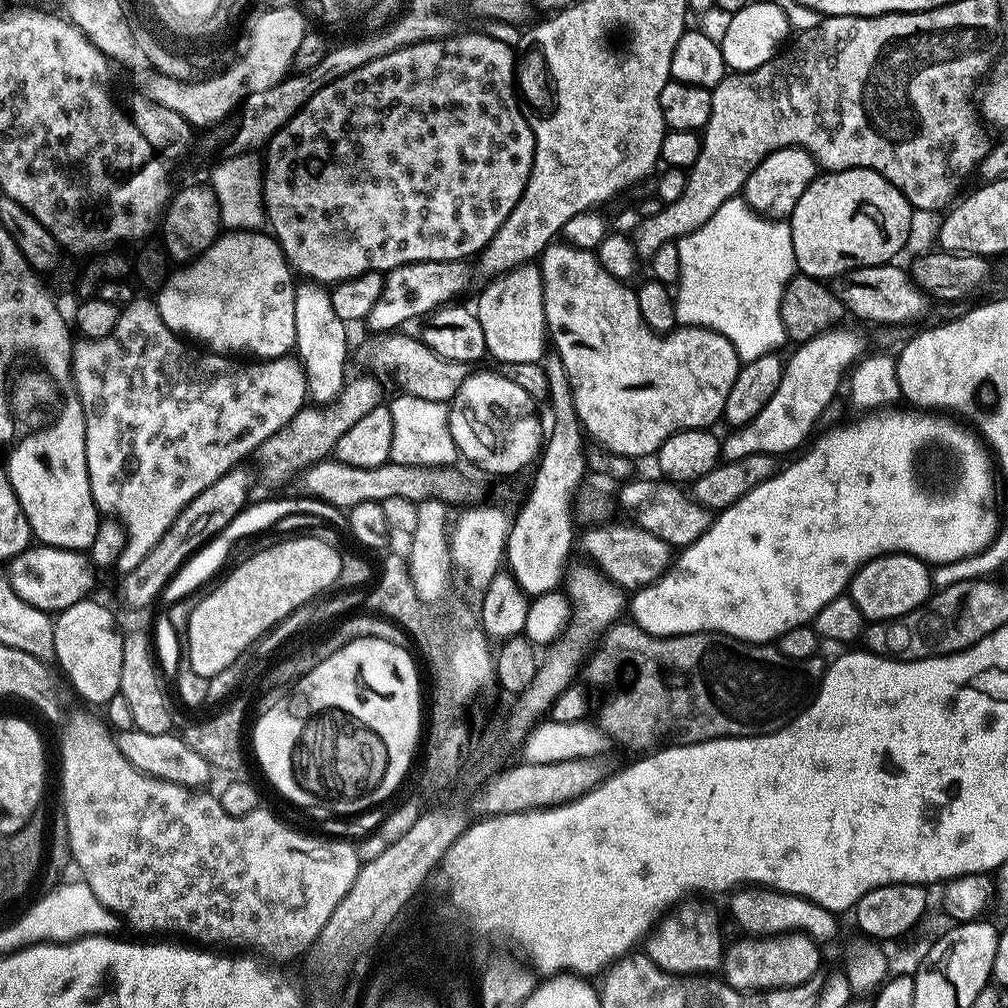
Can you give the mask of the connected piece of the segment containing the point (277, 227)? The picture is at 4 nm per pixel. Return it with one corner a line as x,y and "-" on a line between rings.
468,32
465,36
456,35
394,50
394,54
386,54
386,58
374,58
374,62
322,86
268,141
268,153
262,156
266,224
280,244
288,267
297,277
305,276
302,277
305,281
321,286
335,286
367,272
387,274
398,266
414,262
468,260
475,252
476,255
483,253
498,226
502,226
510,210
518,206
518,198
522,198
526,190
534,162
536,133
524,117
522,101
516,90
513,45
502,42
494,34
483,36
480,32

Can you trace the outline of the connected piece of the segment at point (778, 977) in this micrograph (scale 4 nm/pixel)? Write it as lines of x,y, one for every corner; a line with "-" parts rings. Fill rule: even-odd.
787,932
782,936
740,938
727,945
722,965
722,979
739,992
773,992
804,984
820,969
821,948
802,932

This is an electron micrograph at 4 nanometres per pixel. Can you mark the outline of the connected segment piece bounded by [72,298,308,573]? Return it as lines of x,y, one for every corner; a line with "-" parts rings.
137,298
123,305
120,308
120,317
114,326
114,330
110,330
110,334
106,334
106,338
83,339
73,347
72,377
78,390
78,398
84,407
86,470
90,478
90,490
93,494
116,492
116,512
114,512
114,516
127,529
124,537
124,549
118,565
121,573
134,570
134,566
138,566
138,562
142,562
142,558
146,558
146,554
150,554
150,550
154,550
154,546
158,546
162,534
166,534
166,530
170,530
170,526
176,521
178,514
182,514
185,506
194,502
194,498
198,498
198,494
202,494
202,490
214,486
214,482
218,482
218,478
222,478
222,474
243,465
247,461
244,459
251,452
255,453
259,450
275,432
282,430
282,426
286,426
290,422
290,418
294,418
294,414
298,414
300,409
305,407
308,400
306,374
302,370
299,360
291,355
280,356
277,360
244,362
248,364
239,364
236,360
239,359
228,354
201,350
199,347
185,342
177,333
170,330
170,326
166,326
166,322
162,322
162,314
158,314
155,299
152,298
148,298
148,300

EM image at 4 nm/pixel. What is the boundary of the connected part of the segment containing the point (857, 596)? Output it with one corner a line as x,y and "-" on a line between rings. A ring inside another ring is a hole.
892,552
888,556
879,556
866,562
854,573
852,582
846,589
854,606
858,606
868,622
893,620
902,614
910,614
915,608
925,607
933,591
929,565
906,552

